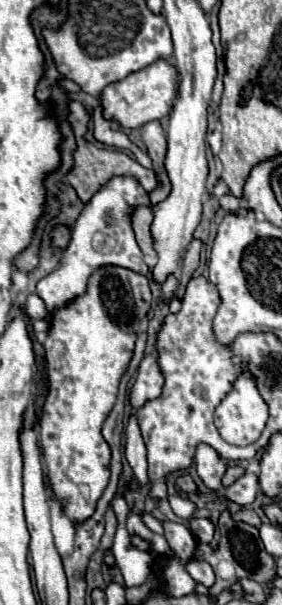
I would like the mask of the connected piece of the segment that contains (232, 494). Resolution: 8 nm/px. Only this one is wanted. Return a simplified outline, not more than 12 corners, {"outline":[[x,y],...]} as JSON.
{"outline":[[245,473],[223,491],[227,501],[241,507],[253,503],[259,477]]}

